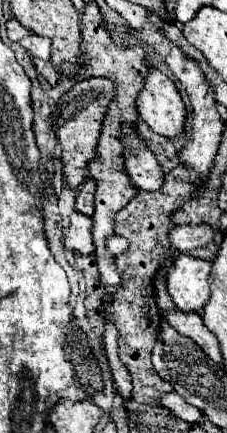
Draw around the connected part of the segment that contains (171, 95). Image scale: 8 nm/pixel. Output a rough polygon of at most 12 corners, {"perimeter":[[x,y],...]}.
{"perimeter":[[150,67],[136,99],[142,121],[166,139],[182,137],[184,101]]}

